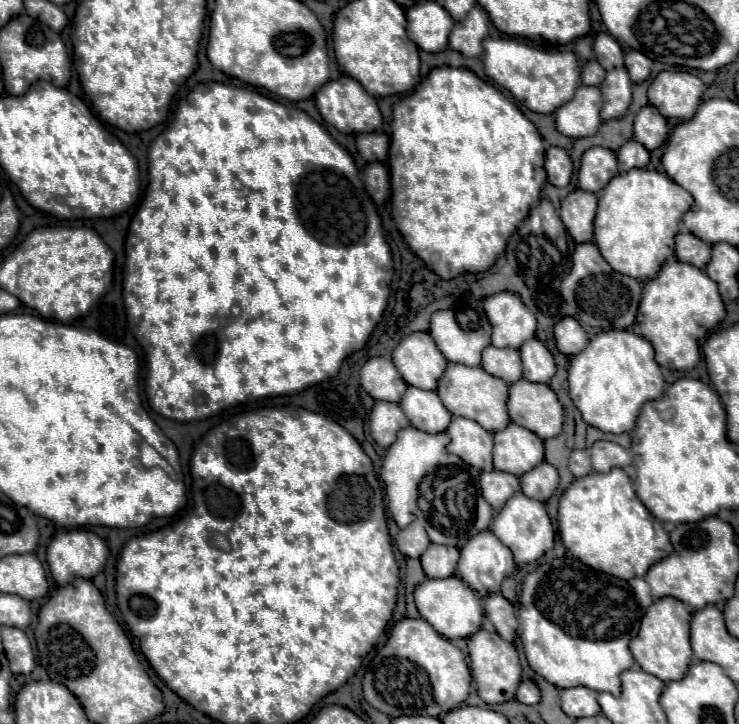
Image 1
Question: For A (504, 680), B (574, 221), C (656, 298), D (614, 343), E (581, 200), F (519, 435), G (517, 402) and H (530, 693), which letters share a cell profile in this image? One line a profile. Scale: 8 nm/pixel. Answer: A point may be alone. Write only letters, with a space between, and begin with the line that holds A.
A
B E
C
D
F
G
H

